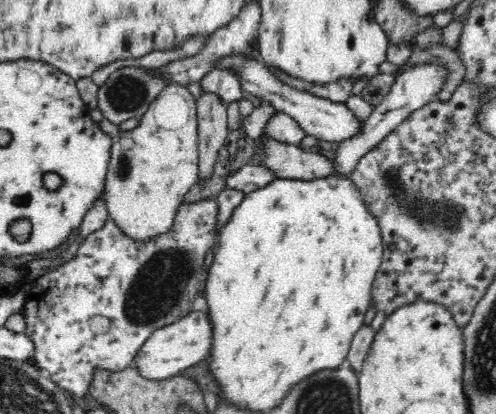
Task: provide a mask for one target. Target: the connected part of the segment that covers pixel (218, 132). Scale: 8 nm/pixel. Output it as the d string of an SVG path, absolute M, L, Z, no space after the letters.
M202 92L197 100L197 119L199 180L206 183L214 173L218 154L228 134L227 105L221 102L219 96L216 96L213 92L208 92L208 94Z

